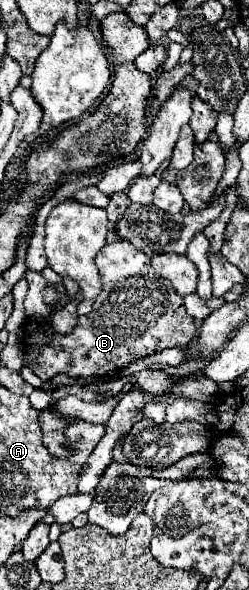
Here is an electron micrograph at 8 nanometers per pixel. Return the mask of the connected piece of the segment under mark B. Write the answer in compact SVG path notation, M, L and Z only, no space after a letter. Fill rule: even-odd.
M129 241L107 243L95 257L95 265L103 279L103 291L95 299L89 317L81 317L71 333L57 335L49 317L43 321L41 317L27 317L23 323L23 361L41 381L49 381L55 375L113 375L145 355L189 345L197 335L195 321L187 315L183 297L169 287L167 279L161 279L153 271L149 257Z

